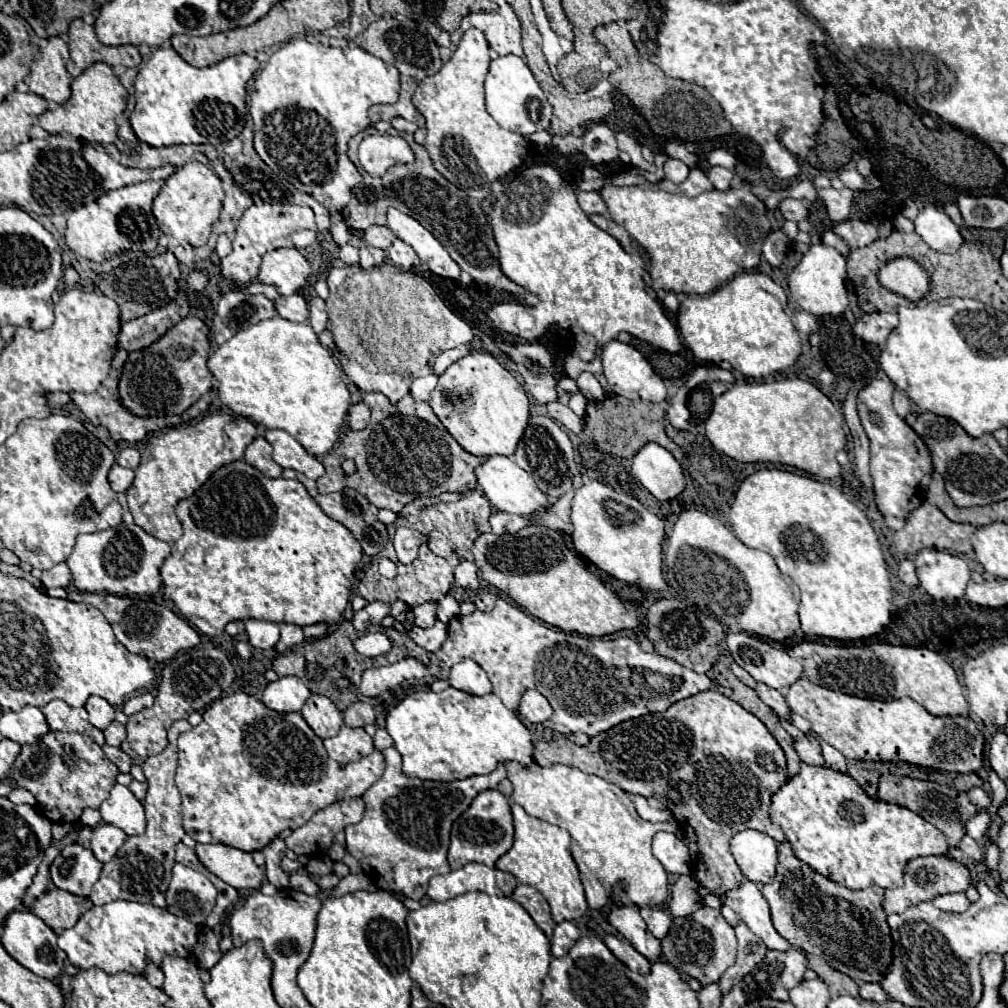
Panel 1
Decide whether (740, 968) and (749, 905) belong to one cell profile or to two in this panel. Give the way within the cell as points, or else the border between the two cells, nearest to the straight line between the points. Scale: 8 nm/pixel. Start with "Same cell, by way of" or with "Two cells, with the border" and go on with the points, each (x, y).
Two cells, with the border (739, 920), (742, 920), (744, 923), (746, 923), (746, 925), (756, 935), (758, 935), (759, 938), (762, 938), (762, 941), (769, 947), (769, 950)

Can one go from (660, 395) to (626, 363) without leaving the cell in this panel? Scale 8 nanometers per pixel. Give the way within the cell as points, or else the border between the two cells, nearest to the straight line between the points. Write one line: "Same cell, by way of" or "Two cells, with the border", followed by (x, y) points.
Same cell, by way of (643, 381)

